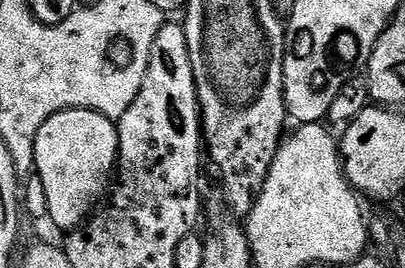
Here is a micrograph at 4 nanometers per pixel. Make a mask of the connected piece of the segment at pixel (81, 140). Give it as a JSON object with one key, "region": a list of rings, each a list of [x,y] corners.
{"region":[[[71,108],[51,116],[46,126],[42,126],[42,130],[38,130],[36,135],[34,172],[35,175],[40,176],[43,189],[46,190],[47,219],[52,220],[54,227],[64,228],[63,230],[79,228],[92,215],[113,183],[119,159],[118,130],[110,118],[89,108]]]}

